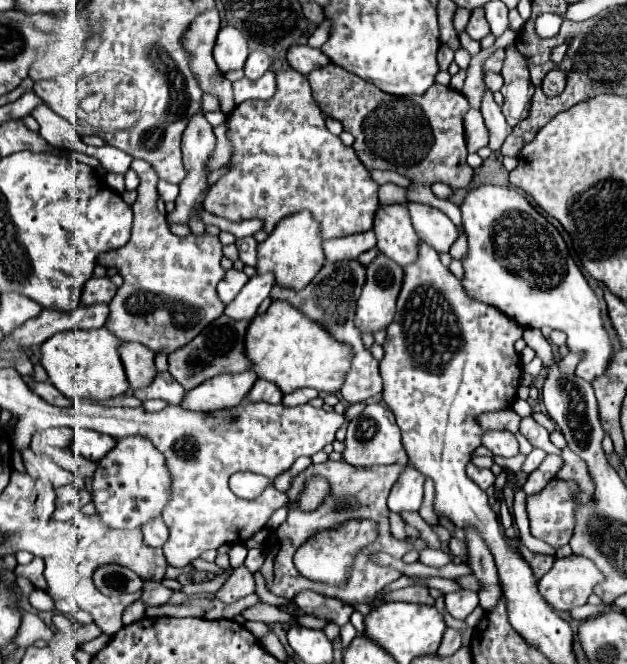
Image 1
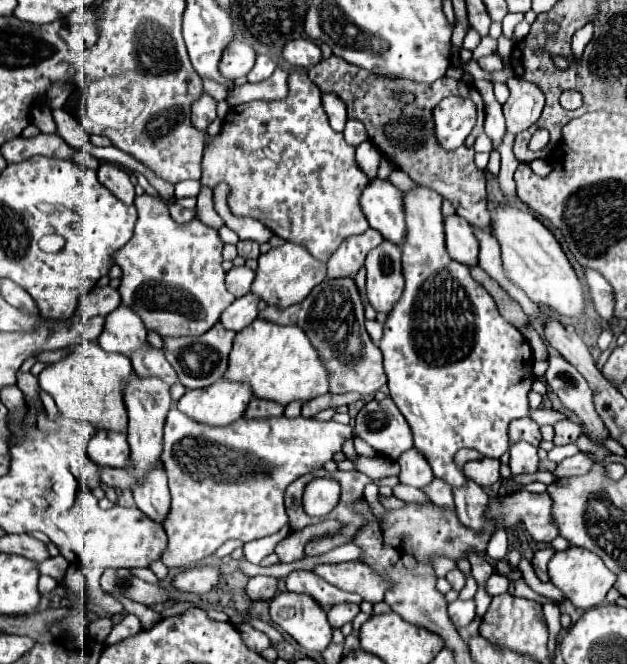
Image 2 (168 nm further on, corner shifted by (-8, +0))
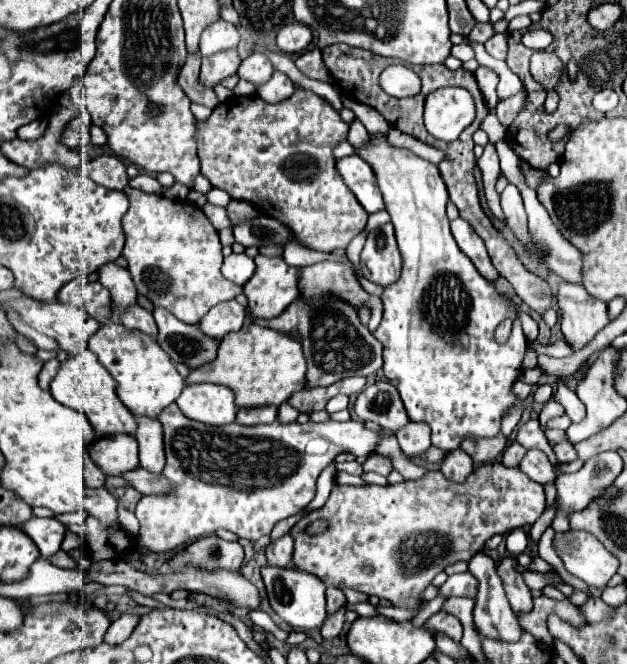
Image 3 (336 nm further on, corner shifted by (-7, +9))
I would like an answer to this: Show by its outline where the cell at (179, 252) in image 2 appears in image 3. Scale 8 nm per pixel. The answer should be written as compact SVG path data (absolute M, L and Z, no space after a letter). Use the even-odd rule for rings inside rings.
M133 187L125 189L129 211L123 217L127 271L137 293L147 297L155 307L165 307L183 323L199 323L205 313L221 301L235 299L243 293L221 275L221 241L205 213L189 201L171 201Z

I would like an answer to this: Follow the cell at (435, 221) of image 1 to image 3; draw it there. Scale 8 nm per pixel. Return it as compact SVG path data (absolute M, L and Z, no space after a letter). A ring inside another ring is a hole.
M457 217L451 221L451 233L459 245L459 249L473 261L473 265L477 267L477 271L491 283L495 283L495 279L499 277L497 271L493 269L485 243L481 241L481 237L477 237L477 233L473 233L471 225L465 223L465 219Z

